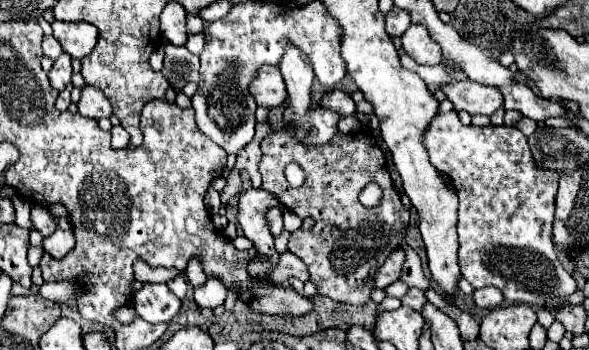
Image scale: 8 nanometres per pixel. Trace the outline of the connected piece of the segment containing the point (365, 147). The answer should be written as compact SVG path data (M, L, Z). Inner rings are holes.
M281 129L269 133L261 141L261 151L261 189L273 193L299 217L315 219L313 229L297 231L289 237L289 251L307 265L311 281L321 295L349 305L367 303L371 299L371 289L375 289L377 269L391 251L401 247L409 229L409 209L403 207L399 191L393 187L377 139L367 131L357 131L349 135L337 133L323 145L305 145L293 135L293 129ZM291 161L299 163L307 175L299 189L293 189L283 173ZM369 181L383 187L383 201L371 209L359 203L359 193Z

